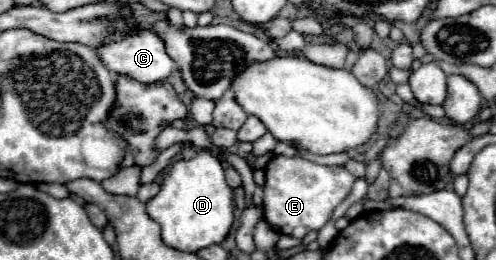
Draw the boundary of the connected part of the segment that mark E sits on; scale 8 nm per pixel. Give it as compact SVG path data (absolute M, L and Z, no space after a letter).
M274 155L266 165L264 183L264 219L272 229L302 239L310 231L320 231L334 209L346 199L356 177L346 167L326 167L302 157Z

